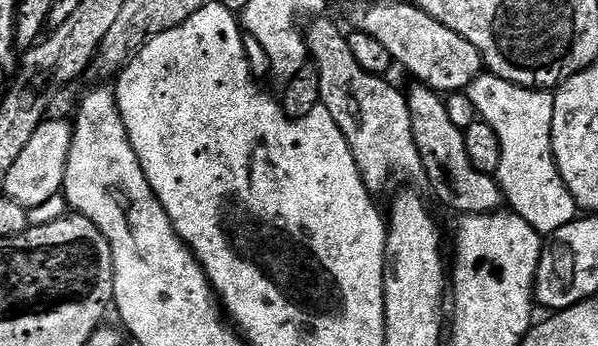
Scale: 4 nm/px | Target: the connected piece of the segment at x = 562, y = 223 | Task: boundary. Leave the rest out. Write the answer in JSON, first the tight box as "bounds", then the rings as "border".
{"bounds":[465,75,577,235],"border":[[[480,75],[467,86],[465,90],[471,102],[475,105],[475,112],[482,120],[493,127],[499,140],[499,167],[497,180],[502,189],[506,204],[525,223],[529,223],[540,235],[550,235],[576,220],[577,206],[573,195],[565,187],[551,153],[551,124],[553,123],[554,99],[550,92],[537,89],[524,89],[522,85],[514,85],[494,75]]]}

